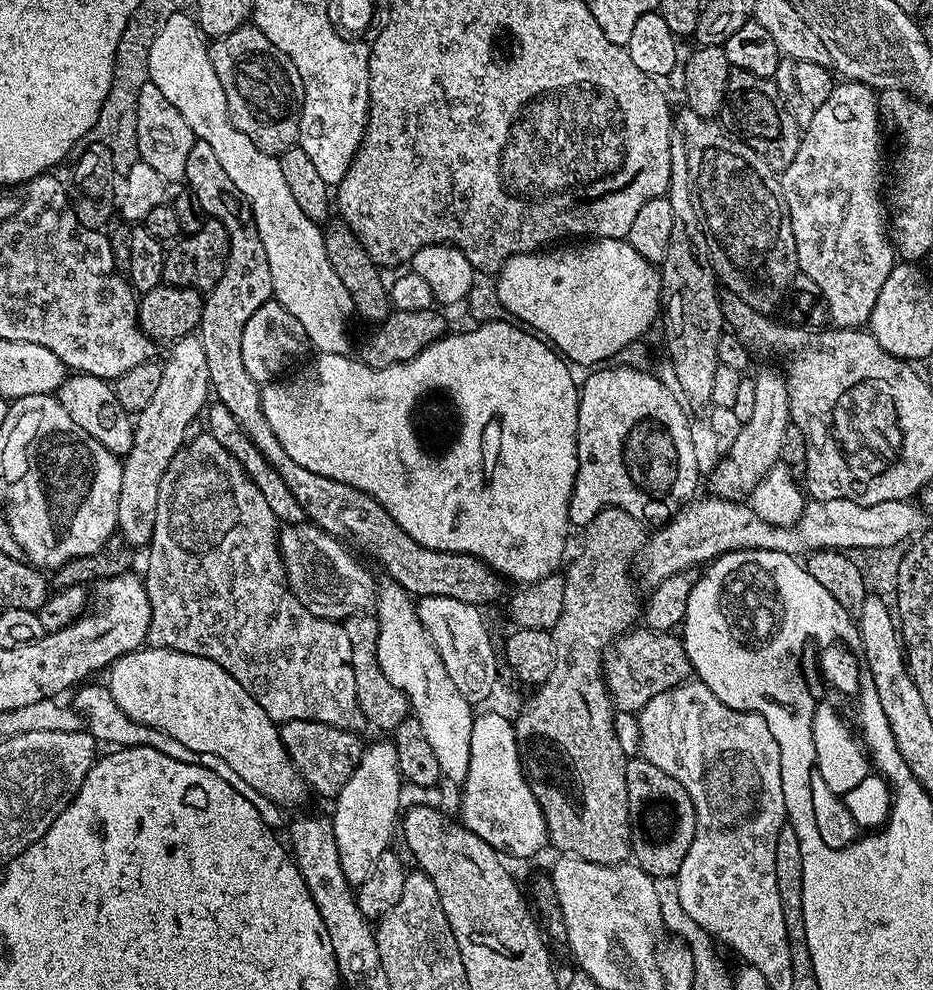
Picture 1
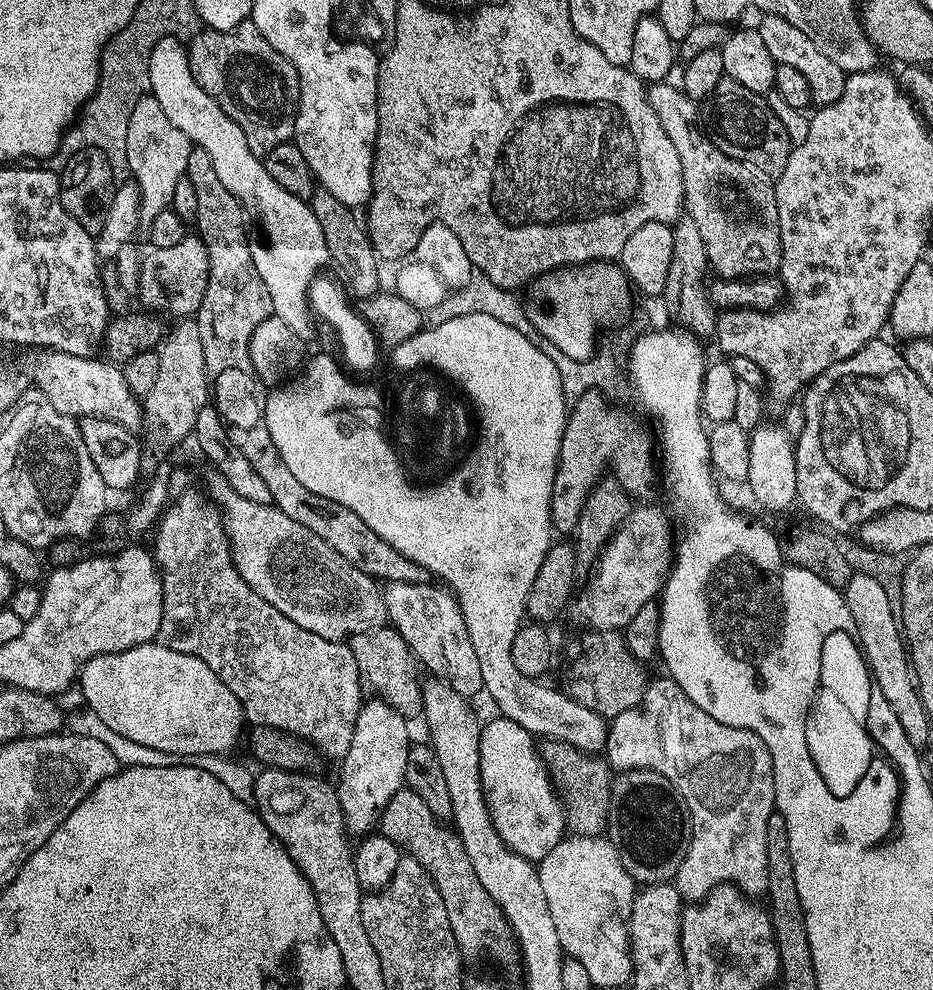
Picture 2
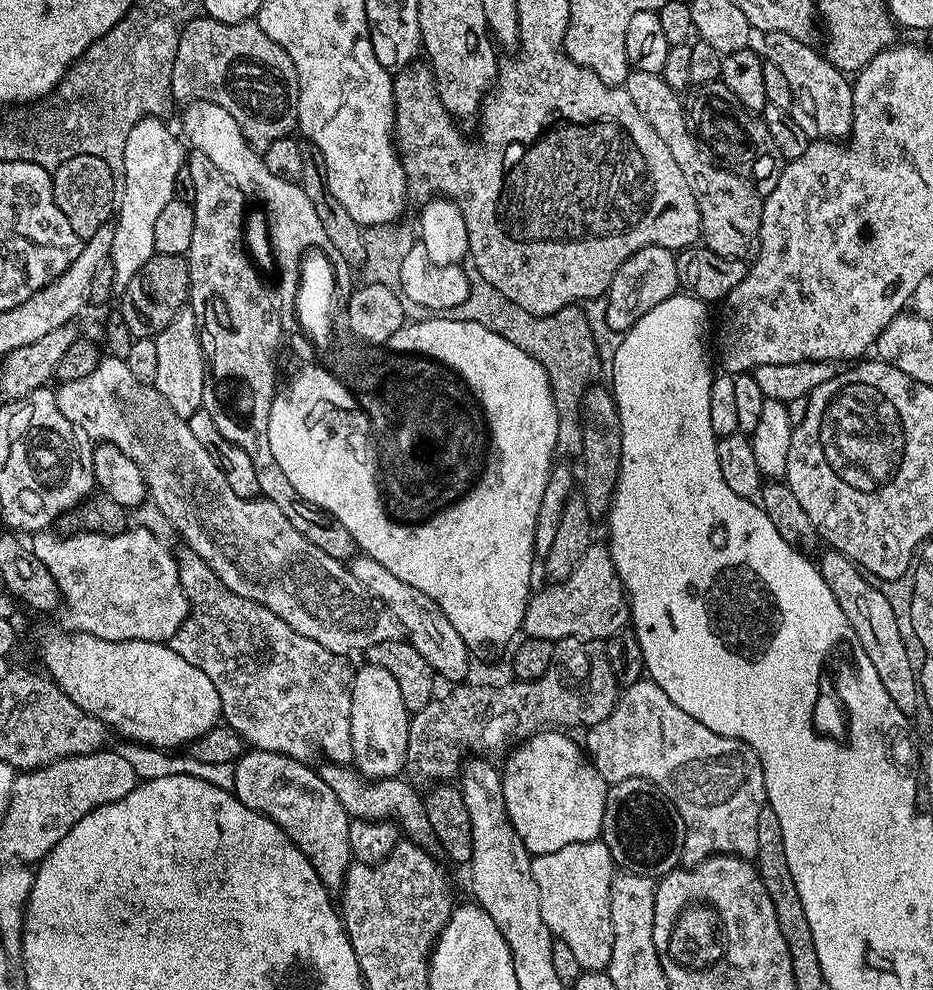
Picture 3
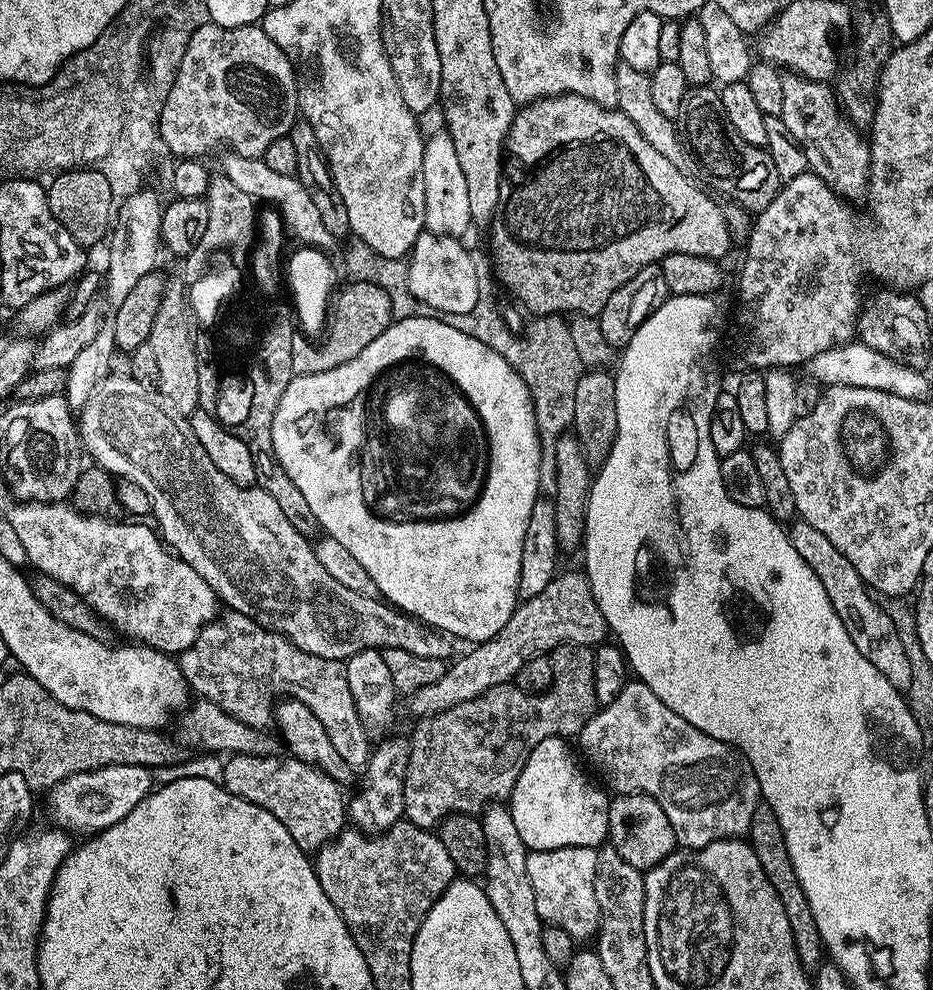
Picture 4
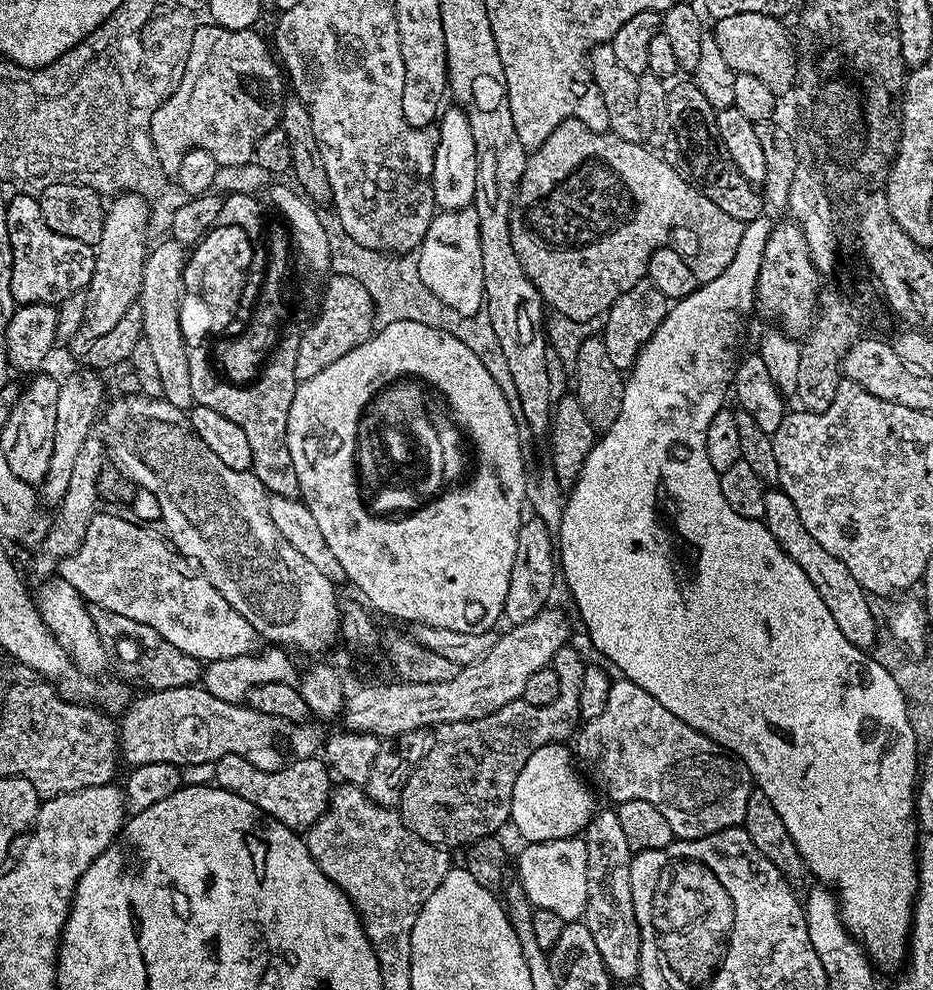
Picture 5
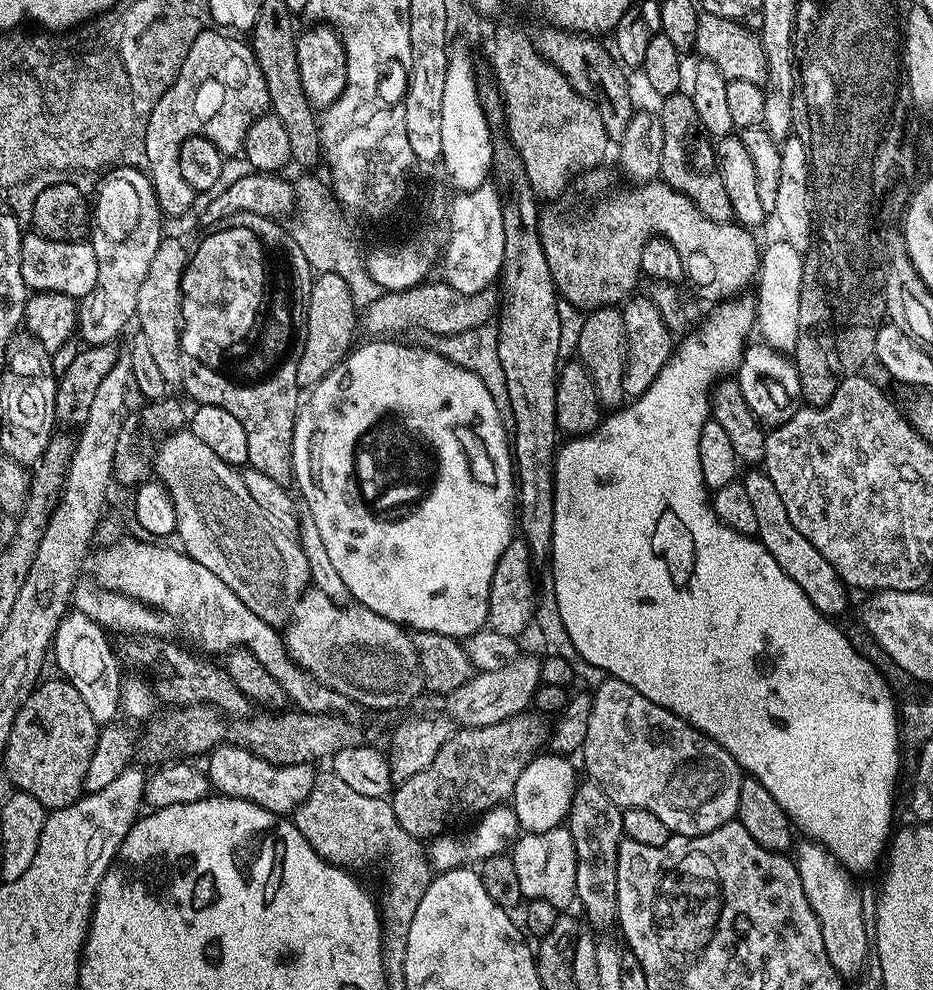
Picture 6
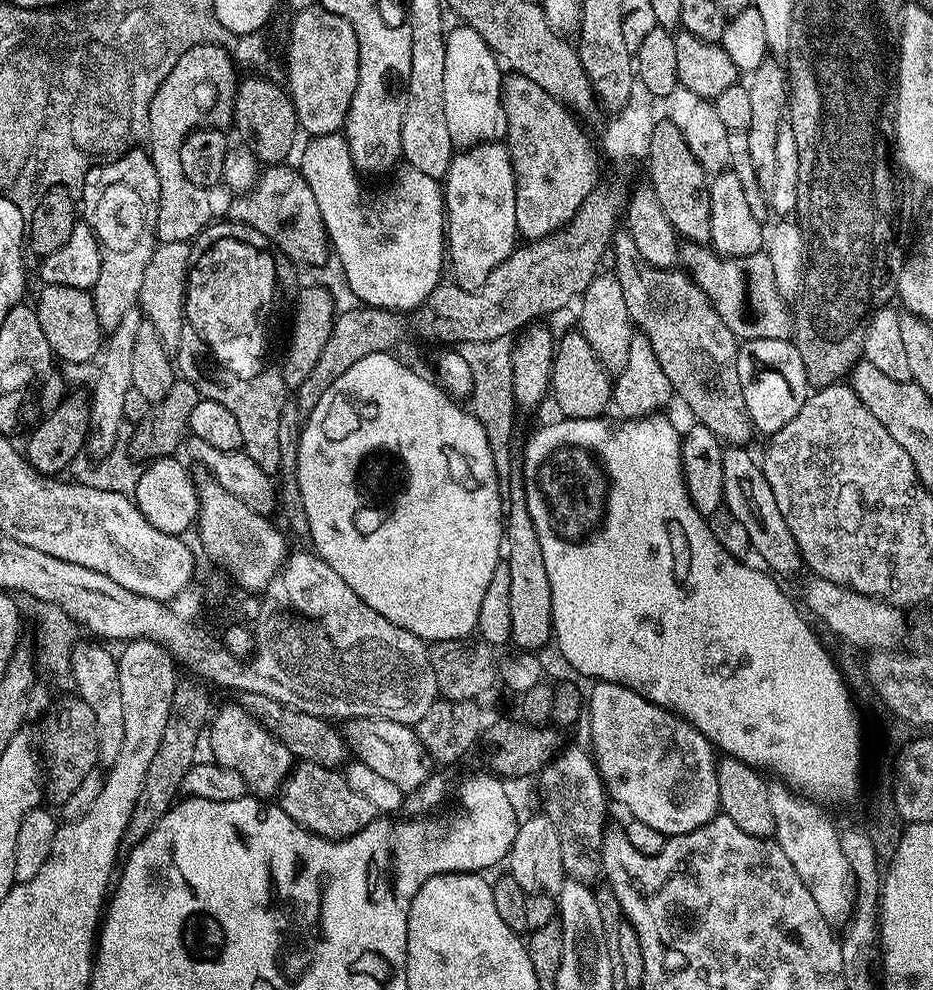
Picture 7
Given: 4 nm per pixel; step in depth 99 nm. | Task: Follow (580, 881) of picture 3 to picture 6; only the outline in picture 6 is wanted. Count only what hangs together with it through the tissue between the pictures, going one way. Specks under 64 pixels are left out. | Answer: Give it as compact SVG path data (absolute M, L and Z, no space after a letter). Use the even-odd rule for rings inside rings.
M567 826L546 830L545 833L524 832L511 845L510 855L514 871L518 873L518 886L522 886L522 897L550 902L550 906L557 910L567 909L564 907L576 900L576 850Z

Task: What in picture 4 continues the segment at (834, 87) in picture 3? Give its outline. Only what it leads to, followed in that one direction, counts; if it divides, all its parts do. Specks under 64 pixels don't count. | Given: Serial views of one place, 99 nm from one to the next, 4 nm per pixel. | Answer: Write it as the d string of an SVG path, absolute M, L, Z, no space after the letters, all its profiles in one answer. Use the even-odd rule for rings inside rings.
M797 74L784 76L782 82L782 110L780 118L789 132L801 142L816 140L816 156L808 159L808 167L818 178L822 178L837 192L858 194L858 202L868 195L868 175L870 174L869 141L860 137L861 129L848 119L847 115L839 114L836 109L840 102L836 93L827 83L808 80Z

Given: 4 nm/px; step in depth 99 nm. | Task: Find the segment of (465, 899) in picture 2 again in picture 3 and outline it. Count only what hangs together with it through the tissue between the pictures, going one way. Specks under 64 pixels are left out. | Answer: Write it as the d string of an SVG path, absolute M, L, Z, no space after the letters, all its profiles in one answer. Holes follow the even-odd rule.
M324 762L321 765L317 767L319 777L326 783L326 786L329 786L330 790L334 791L334 794L338 797L338 802L348 812L349 817L358 820L374 820L377 822L399 824L401 833L407 839L411 840L412 843L421 846L428 846L433 843L430 822L426 818L426 810L424 809L423 795L421 793L418 794L412 785L402 780L403 777L397 776L373 781L366 779L356 768L349 765L334 764L331 762Z

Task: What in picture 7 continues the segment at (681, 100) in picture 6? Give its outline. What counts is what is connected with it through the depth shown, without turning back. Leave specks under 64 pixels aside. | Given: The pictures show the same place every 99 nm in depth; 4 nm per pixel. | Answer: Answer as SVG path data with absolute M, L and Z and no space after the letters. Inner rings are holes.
M661 119L657 123L646 145L646 153L648 152L646 180L652 185L654 194L658 194L660 209L664 211L666 218L670 218L674 230L685 241L704 242L708 240L710 232L706 173L694 158L694 154L690 154L690 146L686 146L686 138L680 133L679 124L668 120Z

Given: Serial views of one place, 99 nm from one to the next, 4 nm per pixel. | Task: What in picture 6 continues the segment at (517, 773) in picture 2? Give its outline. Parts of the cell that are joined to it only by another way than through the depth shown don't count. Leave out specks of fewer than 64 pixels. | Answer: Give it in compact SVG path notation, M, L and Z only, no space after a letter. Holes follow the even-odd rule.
M553 752L543 754L534 756L523 768L512 799L512 809L517 825L524 832L545 833L546 830L559 827L567 819L578 785L576 772L567 757Z

